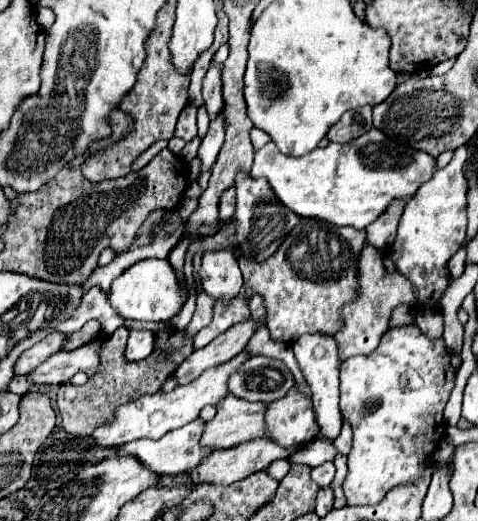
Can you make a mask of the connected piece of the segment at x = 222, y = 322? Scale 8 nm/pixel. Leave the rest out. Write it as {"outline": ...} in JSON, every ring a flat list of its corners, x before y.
{"outline":[[301,218,289,232,273,258,263,262,239,258,243,288,229,302,215,302,213,320,195,334,195,348,207,346,213,338,231,326,249,320,249,298,259,294,267,310,267,328,273,340,293,344,303,334,333,336,341,328,339,310,357,294,357,256,365,246,365,232,357,228,339,228,317,218]]}

